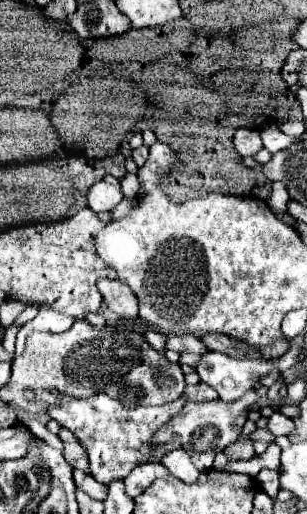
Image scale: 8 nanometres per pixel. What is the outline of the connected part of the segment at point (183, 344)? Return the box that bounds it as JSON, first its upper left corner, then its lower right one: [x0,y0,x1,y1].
[166,335,208,355]

